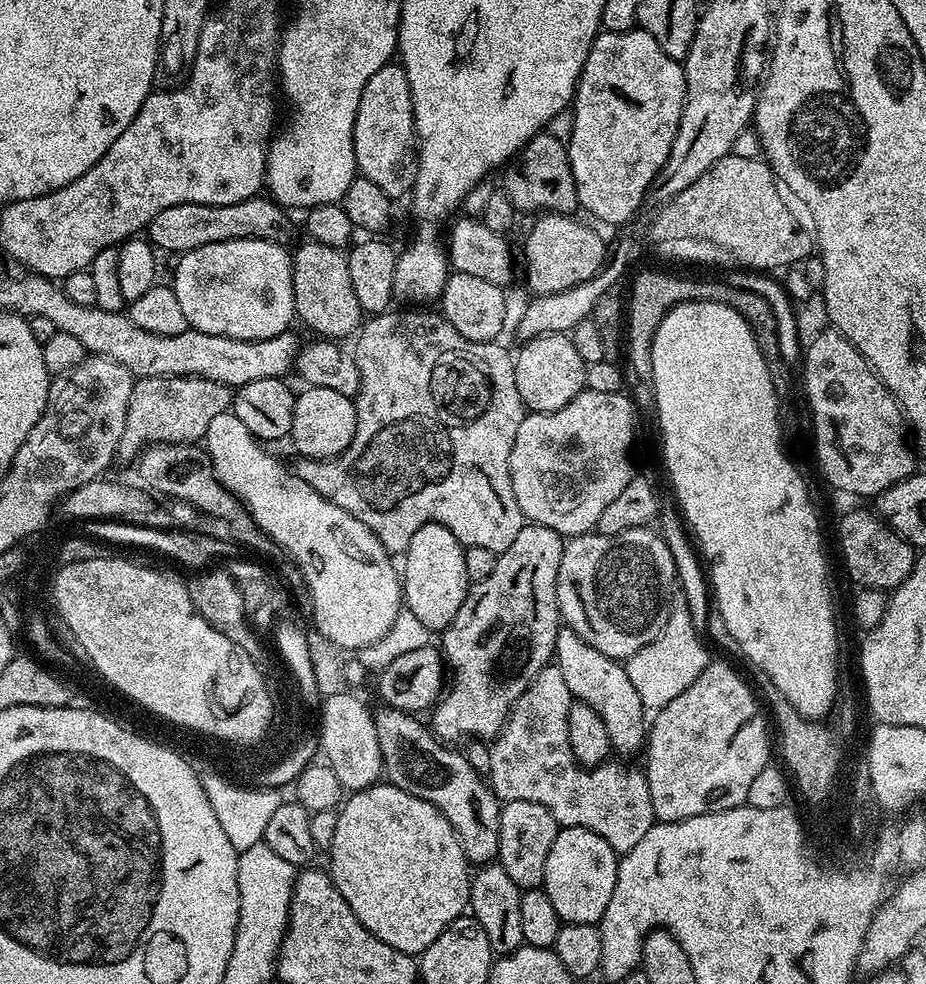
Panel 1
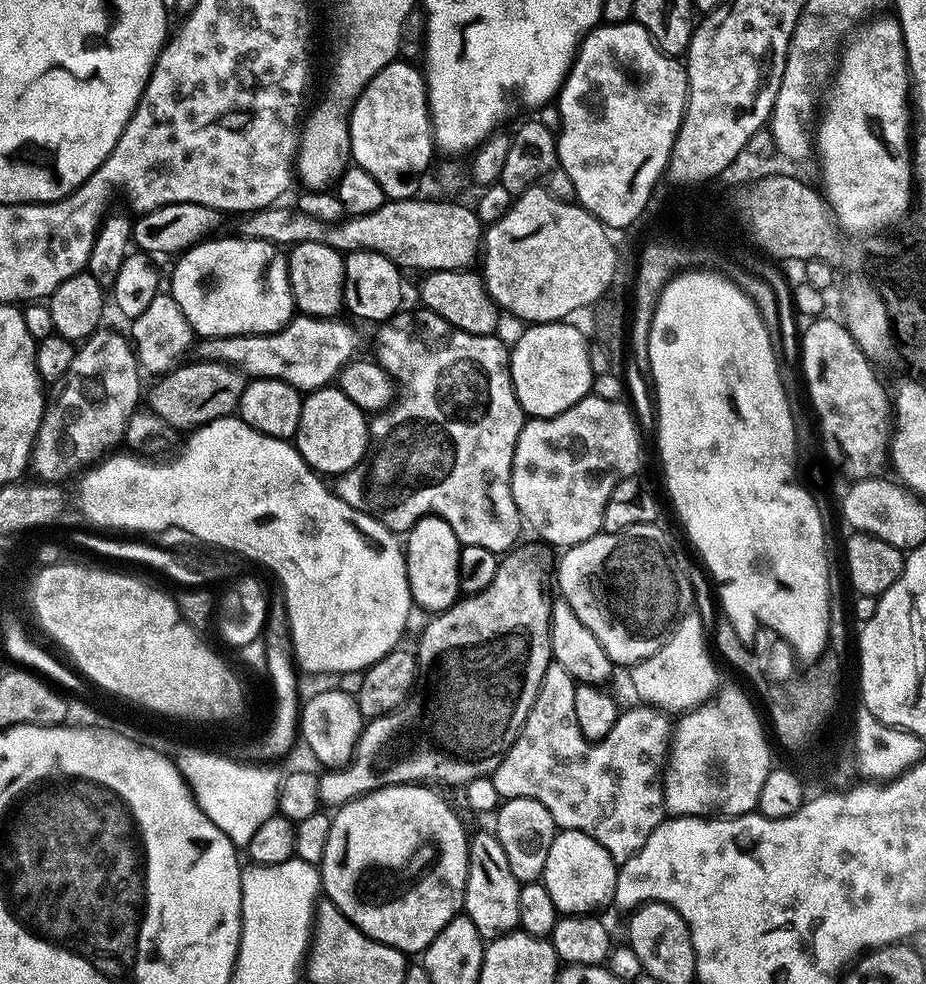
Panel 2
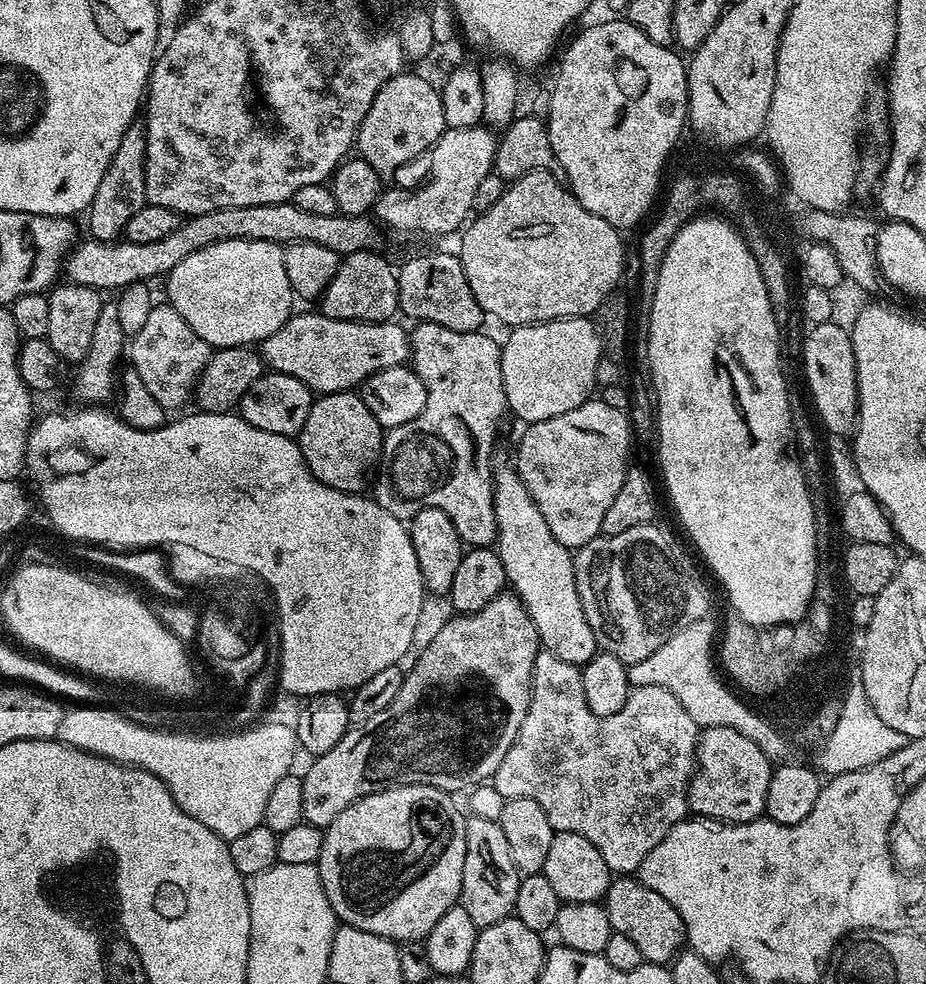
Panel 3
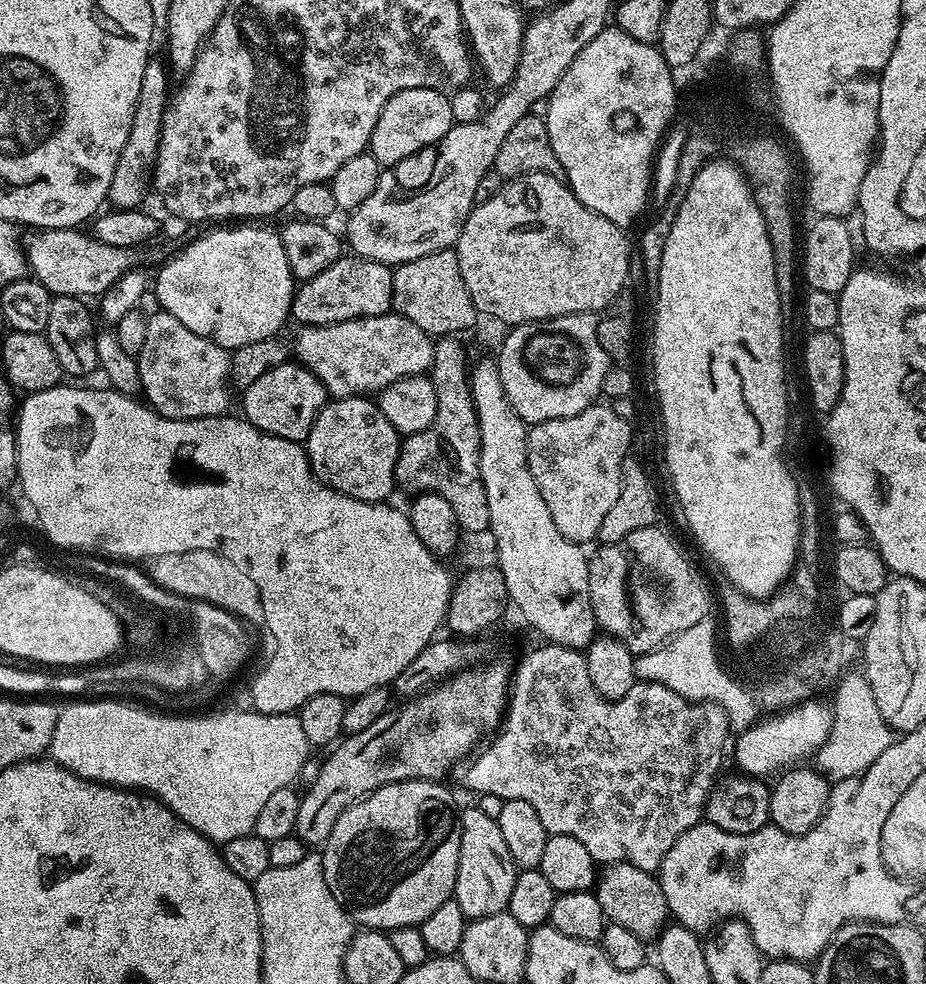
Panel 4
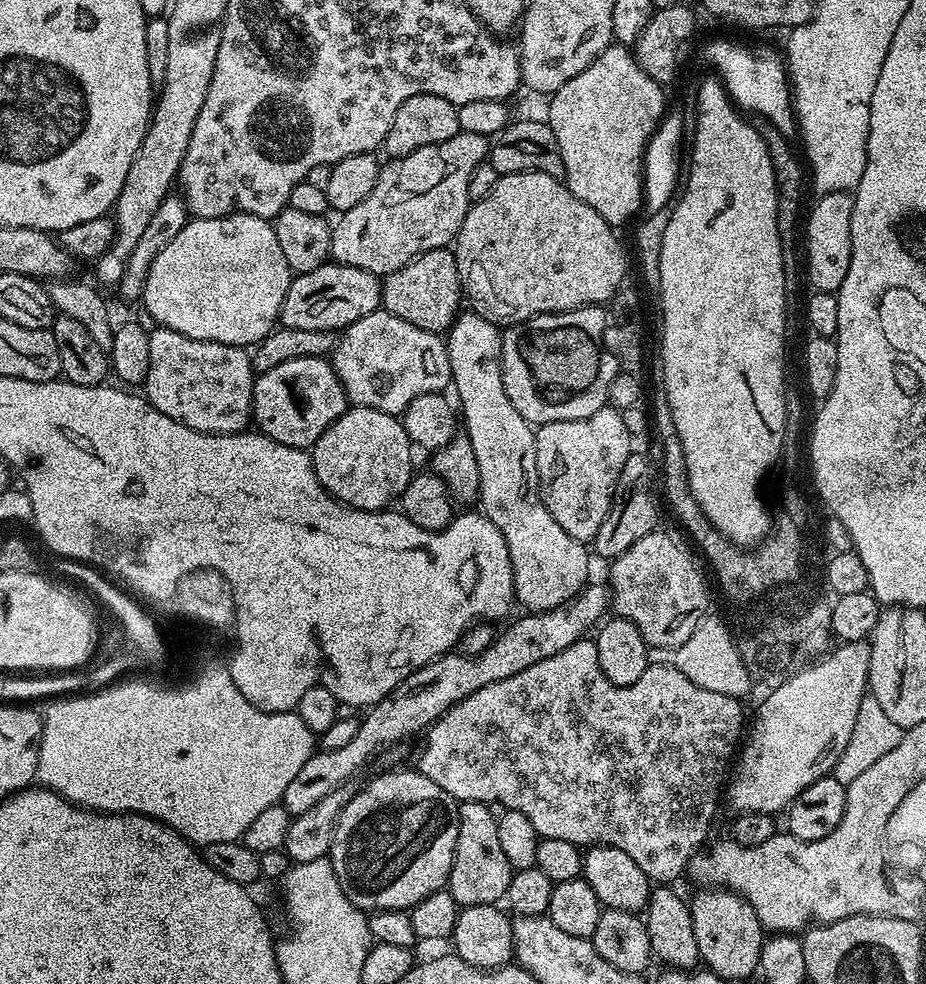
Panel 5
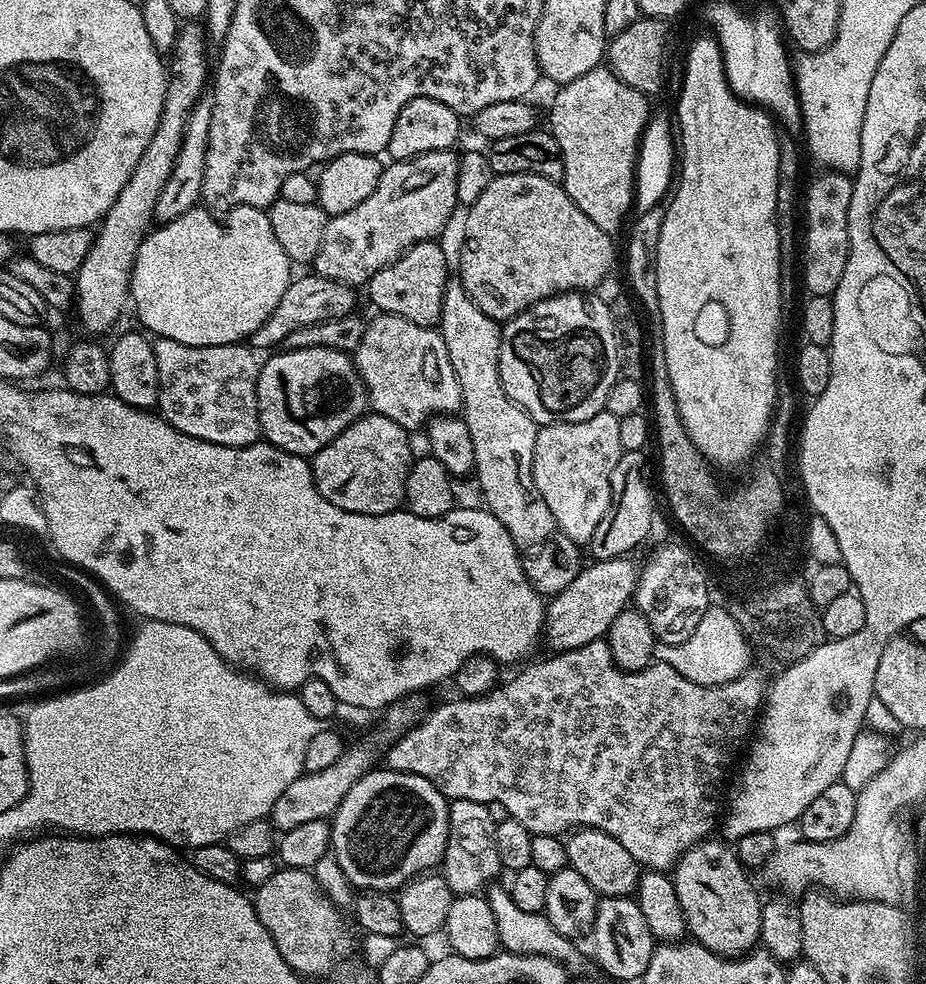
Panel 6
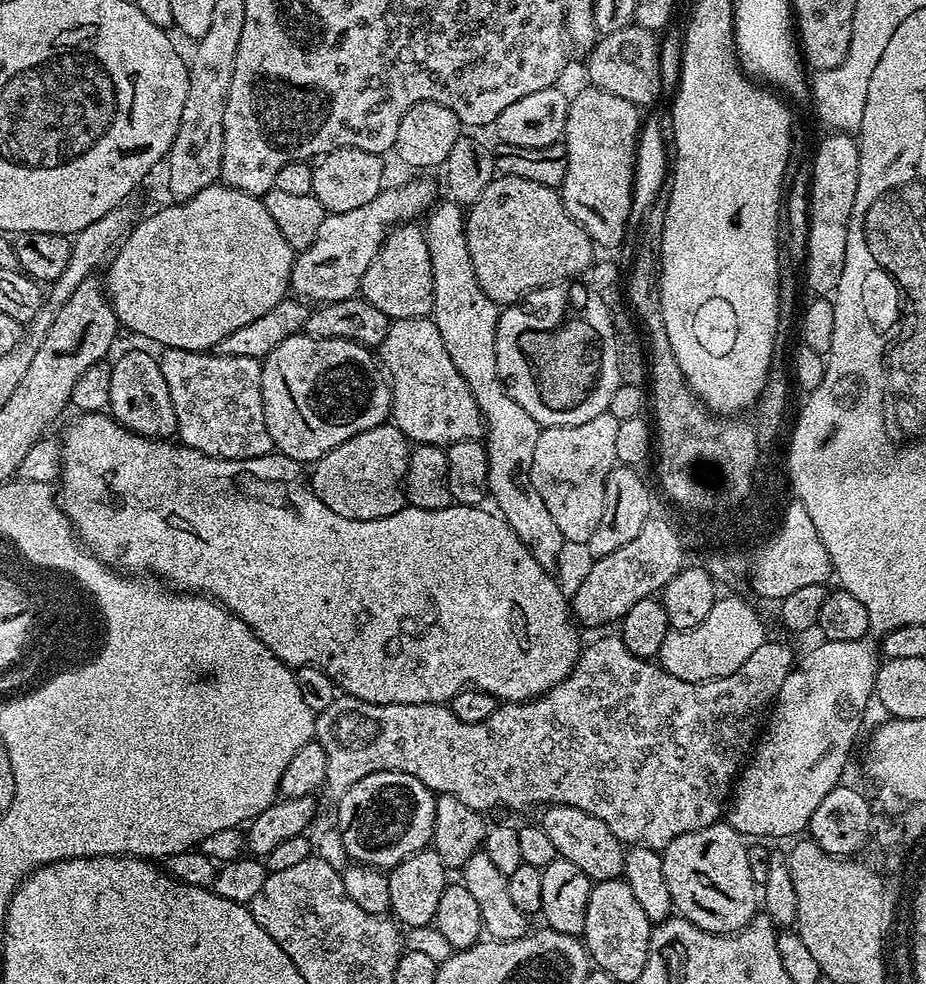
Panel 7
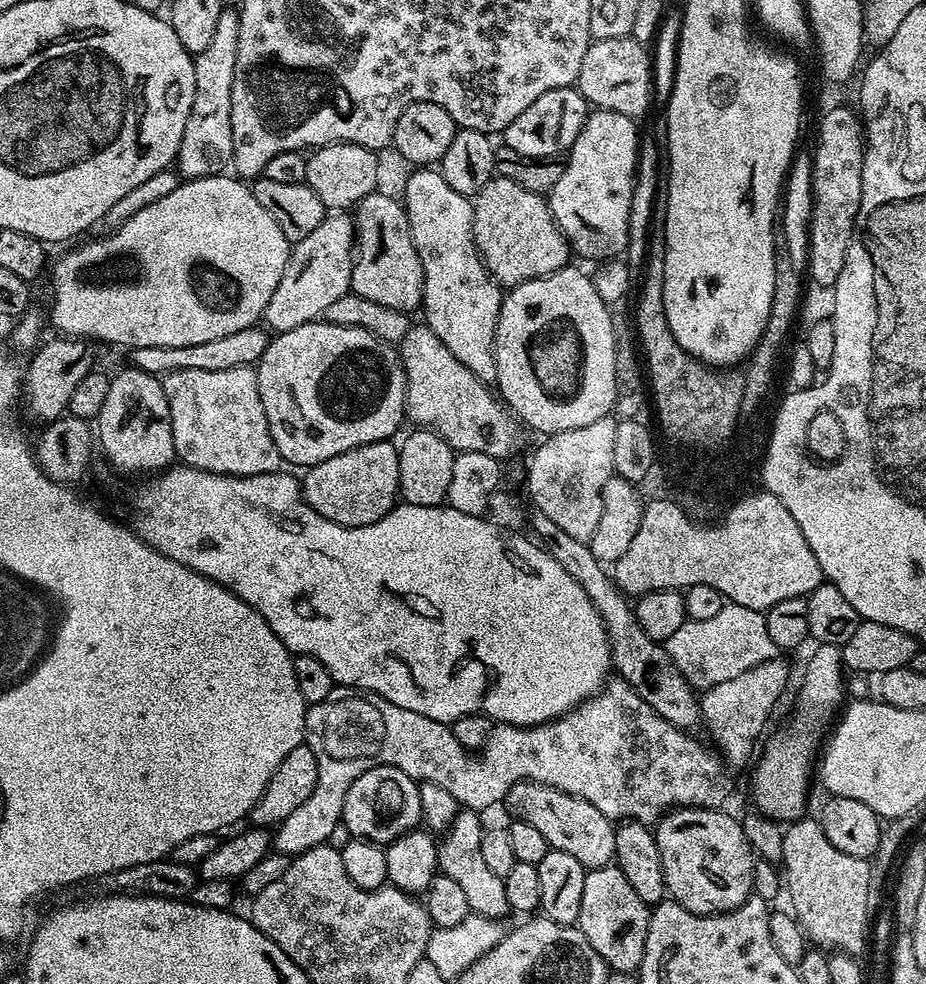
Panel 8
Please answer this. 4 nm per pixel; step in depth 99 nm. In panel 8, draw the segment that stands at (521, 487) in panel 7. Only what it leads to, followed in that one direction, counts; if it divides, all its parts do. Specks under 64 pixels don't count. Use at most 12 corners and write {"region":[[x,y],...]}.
{"region":[[424,166],[404,184],[423,323],[496,382],[502,299],[472,206]]}

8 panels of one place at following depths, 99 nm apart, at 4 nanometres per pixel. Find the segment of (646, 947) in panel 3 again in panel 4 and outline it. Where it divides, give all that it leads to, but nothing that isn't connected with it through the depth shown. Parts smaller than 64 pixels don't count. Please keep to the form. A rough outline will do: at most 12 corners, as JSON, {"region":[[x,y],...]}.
{"region":[[609,864],[594,891],[608,924],[652,942],[670,922],[659,879]]}

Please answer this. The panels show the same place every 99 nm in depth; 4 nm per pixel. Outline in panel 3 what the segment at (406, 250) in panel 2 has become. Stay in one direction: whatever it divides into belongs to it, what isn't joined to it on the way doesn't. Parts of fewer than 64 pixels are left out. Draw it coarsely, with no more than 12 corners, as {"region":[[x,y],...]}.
{"region":[[291,202],[181,219],[158,242],[81,239],[62,272],[97,290],[167,277],[218,242],[375,249],[368,216]]}

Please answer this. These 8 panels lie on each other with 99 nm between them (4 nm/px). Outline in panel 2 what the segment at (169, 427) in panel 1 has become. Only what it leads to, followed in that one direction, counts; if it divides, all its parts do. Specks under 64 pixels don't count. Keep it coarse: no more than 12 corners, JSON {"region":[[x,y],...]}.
{"region":[[193,359],[155,381],[146,404],[173,430],[239,409],[243,372]]}

